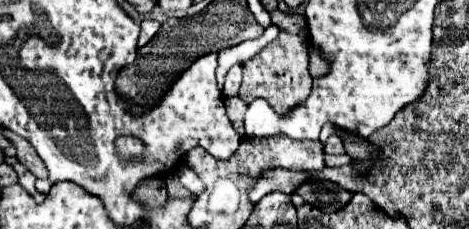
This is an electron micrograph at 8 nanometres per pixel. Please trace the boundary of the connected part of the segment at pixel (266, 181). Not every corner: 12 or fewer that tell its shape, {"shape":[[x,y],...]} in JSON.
{"shape":[[281,168],[261,174],[249,188],[257,204],[269,192],[293,194],[299,184],[313,178],[311,172]]}

